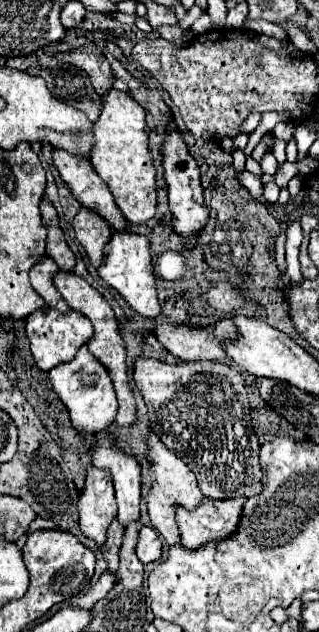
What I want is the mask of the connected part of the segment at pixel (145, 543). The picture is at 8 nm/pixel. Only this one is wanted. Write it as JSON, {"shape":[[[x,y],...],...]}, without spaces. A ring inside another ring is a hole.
{"shape":[[[142,527],[140,529],[140,539],[138,539],[138,547],[136,547],[138,559],[146,565],[146,563],[154,563],[162,557],[162,539],[158,537],[158,533],[150,527]]]}

